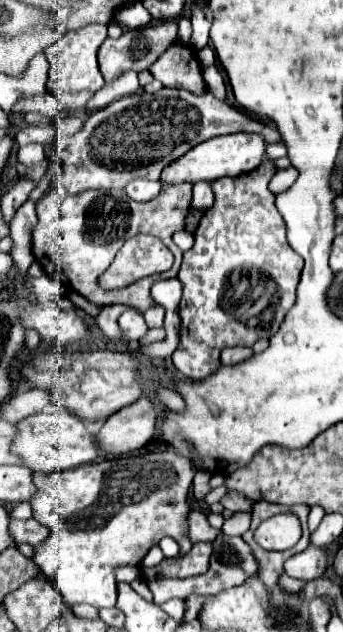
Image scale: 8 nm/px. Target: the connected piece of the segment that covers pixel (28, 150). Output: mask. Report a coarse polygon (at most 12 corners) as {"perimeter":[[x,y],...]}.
{"perimeter":[[23,145],[17,151],[19,163],[37,165],[45,161],[41,145]]}

